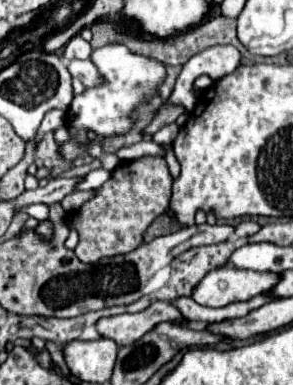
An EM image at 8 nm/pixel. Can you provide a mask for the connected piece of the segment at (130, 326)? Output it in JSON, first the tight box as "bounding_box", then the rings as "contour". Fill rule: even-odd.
{"bounding_box":[97,301,187,347],"contour":[[[155,301],[151,303],[149,309],[141,313],[125,313],[125,315],[115,315],[115,317],[105,317],[97,321],[97,329],[103,337],[113,339],[119,347],[131,345],[143,337],[143,333],[149,333],[155,329],[155,325],[169,321],[175,325],[185,325],[187,319],[181,315],[181,311],[173,303],[165,301]]]}

